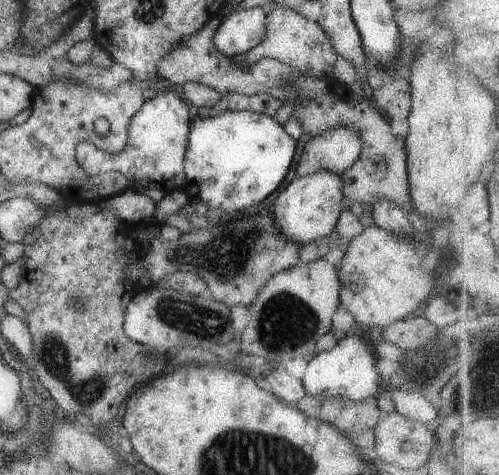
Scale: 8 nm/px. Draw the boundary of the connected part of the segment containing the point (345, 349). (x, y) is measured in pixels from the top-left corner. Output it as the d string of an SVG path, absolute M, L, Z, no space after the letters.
M348 334L338 342L334 348L320 352L313 356L304 366L302 381L305 395L321 398L342 397L358 402L364 398L376 398L383 385L380 374L375 369L376 358L367 344L352 334Z

